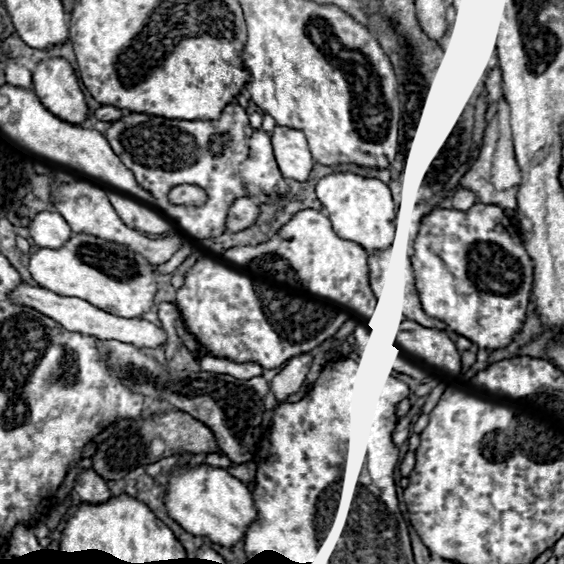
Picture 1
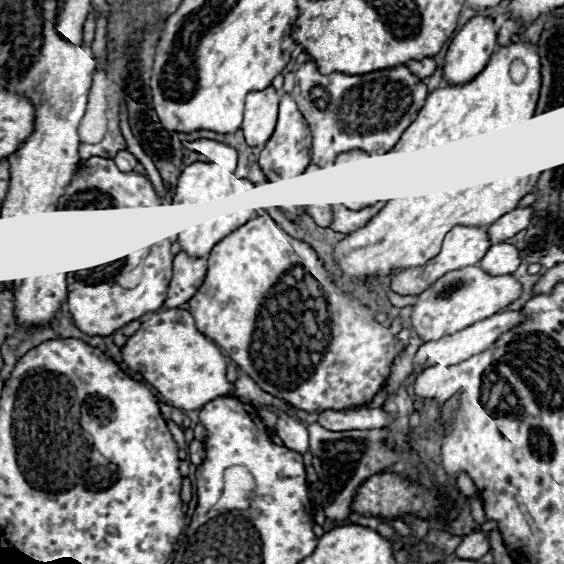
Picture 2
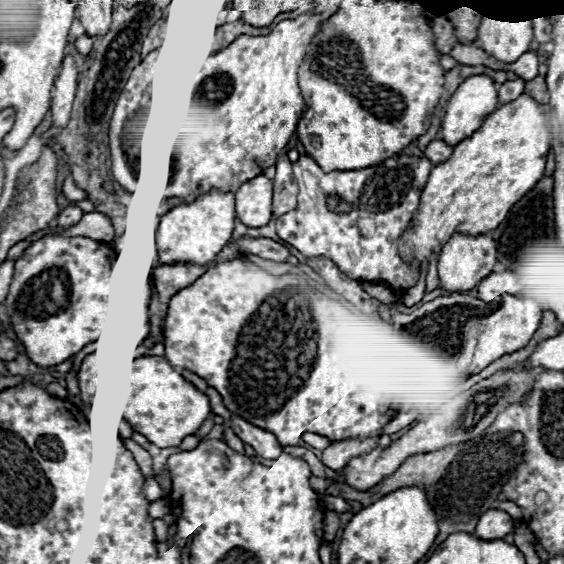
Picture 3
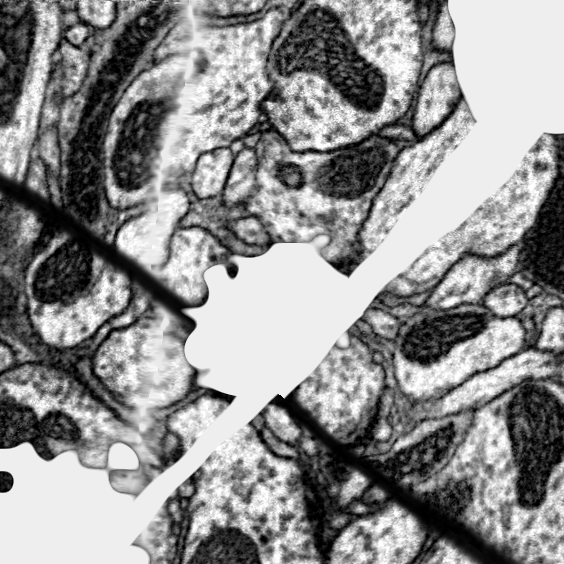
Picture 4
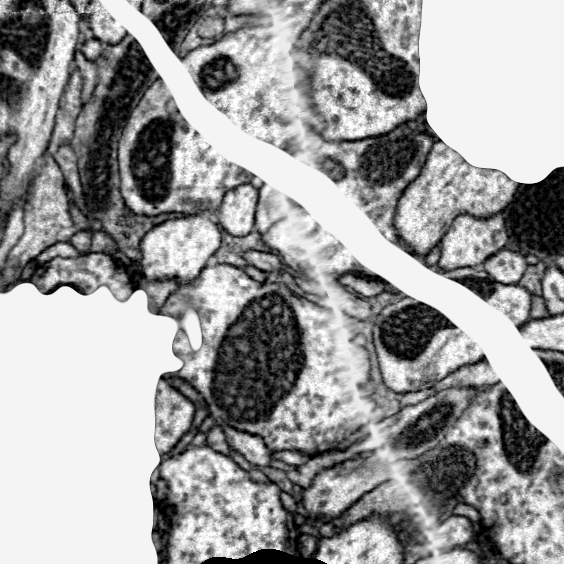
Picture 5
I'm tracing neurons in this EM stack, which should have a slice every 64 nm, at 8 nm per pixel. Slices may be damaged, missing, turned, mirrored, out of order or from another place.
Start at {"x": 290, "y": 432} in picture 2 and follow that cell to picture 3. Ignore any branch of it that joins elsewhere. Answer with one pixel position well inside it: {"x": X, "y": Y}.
{"x": 266, "y": 443}

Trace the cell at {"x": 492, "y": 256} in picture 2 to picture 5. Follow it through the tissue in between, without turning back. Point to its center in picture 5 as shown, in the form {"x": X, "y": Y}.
{"x": 507, "y": 266}

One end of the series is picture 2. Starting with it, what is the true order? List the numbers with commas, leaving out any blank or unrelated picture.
2, 1, 4, 5, 3

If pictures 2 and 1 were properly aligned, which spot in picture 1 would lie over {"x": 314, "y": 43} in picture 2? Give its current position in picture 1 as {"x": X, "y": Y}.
{"x": 232, "y": 87}

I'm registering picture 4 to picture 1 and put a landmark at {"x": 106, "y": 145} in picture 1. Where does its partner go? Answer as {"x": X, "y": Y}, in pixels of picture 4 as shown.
{"x": 394, "y": 169}

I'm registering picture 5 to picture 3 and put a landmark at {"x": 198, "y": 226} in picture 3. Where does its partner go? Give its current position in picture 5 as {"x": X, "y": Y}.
{"x": 187, "y": 235}

